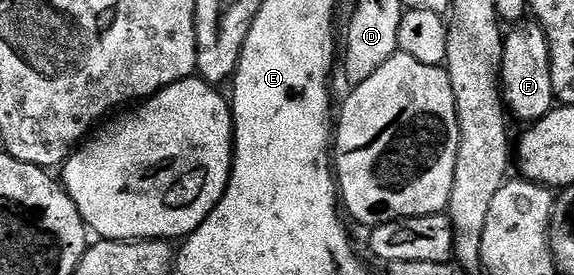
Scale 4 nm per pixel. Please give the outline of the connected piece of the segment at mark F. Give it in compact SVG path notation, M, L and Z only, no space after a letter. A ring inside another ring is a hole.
M519 21L503 36L503 60L499 63L498 76L501 80L502 99L505 107L512 116L525 121L526 124L535 123L545 117L557 105L553 93L553 73L551 72L551 50L549 41L543 32L543 26L534 21Z

